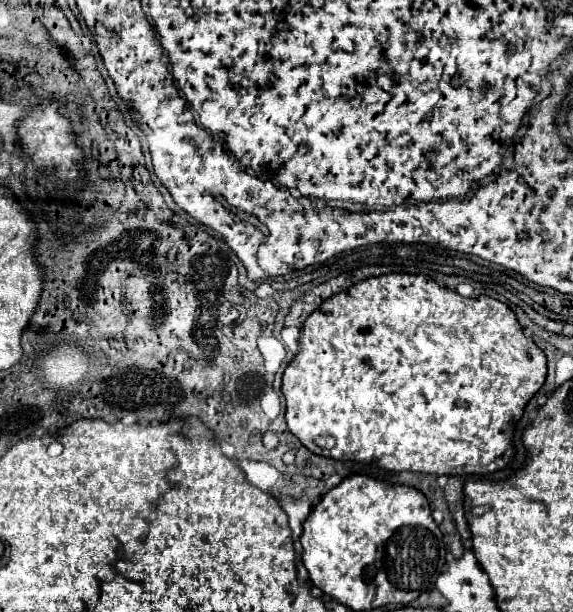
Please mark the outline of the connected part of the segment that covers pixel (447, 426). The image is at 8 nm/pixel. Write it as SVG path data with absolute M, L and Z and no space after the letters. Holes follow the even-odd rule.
M385 274L375 276L371 280L363 280L353 284L347 292L335 294L331 300L325 300L303 324L299 354L291 360L283 374L283 396L287 402L285 420L289 430L315 454L331 456L335 460L355 460L363 464L377 464L379 468L391 472L425 472L435 476L457 476L457 474L487 474L495 470L503 470L515 460L513 446L513 422L519 422L527 402L537 394L537 390L545 384L547 376L547 358L543 350L529 340L511 308L503 302L493 300L489 296L479 298L463 298L457 292L439 286L431 276L423 274ZM321 434L331 434L337 444L333 450L319 448L315 438Z

